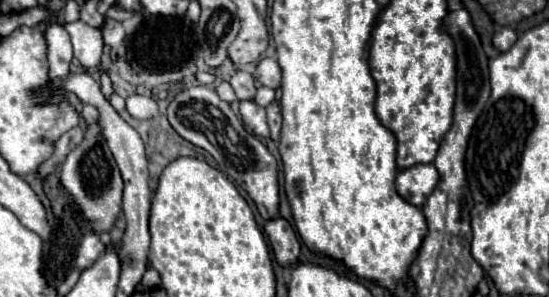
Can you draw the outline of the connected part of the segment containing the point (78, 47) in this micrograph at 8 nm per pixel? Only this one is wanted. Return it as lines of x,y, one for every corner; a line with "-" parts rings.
83,20
77,22
63,22
59,24
69,32
71,42
74,46
74,56
85,68
99,66
101,62
101,52
103,52
103,38
101,30
85,24

